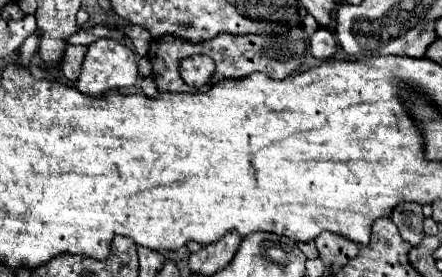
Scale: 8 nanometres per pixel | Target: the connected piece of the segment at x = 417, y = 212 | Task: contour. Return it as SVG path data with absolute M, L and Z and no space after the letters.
M400 203L394 211L392 211L392 221L396 223L400 235L404 241L408 241L410 245L418 245L424 237L424 229L422 229L422 207L416 203Z

